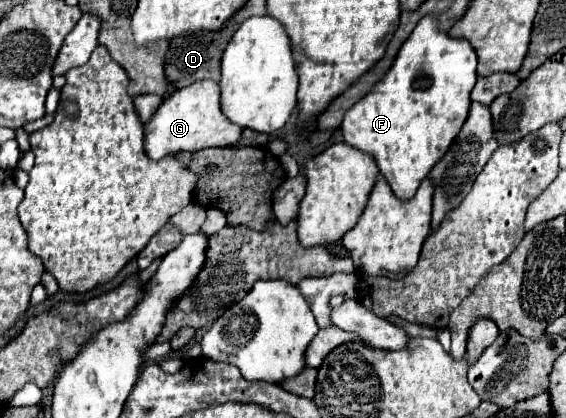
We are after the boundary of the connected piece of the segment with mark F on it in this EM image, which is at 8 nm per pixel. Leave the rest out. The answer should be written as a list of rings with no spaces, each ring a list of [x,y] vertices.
[[[423,16],[399,48],[389,72],[345,112],[341,122],[343,138],[347,144],[371,154],[391,190],[401,200],[409,200],[461,130],[469,114],[469,94],[475,80],[477,54],[471,44],[443,32],[437,16]]]

